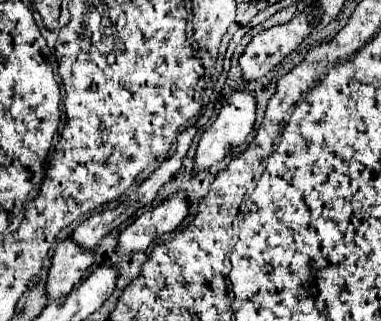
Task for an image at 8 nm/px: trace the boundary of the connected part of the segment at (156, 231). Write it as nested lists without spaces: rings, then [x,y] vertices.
[[[186,193],[170,195],[158,207],[142,213],[132,225],[120,231],[116,255],[132,255],[146,251],[148,245],[172,233],[186,215],[188,215]]]

